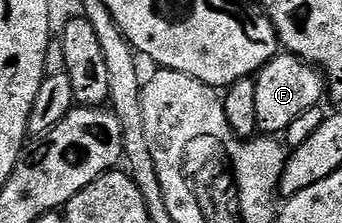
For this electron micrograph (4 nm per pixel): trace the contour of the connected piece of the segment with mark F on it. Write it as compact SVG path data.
M277 55L255 74L256 102L260 133L264 135L287 134L290 123L302 115L302 111L315 109L326 97L326 78L315 65L304 61L301 57Z

